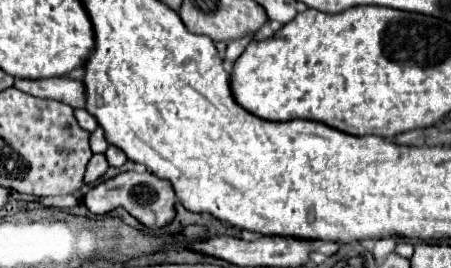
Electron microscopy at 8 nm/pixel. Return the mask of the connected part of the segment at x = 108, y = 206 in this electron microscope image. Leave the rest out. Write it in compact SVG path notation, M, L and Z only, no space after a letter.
M134 170L120 172L118 176L92 186L84 194L84 204L92 214L108 214L116 208L124 208L134 218L142 220L142 224L150 230L162 228L174 218L174 190L168 180L160 180L152 172L142 172L142 174Z

